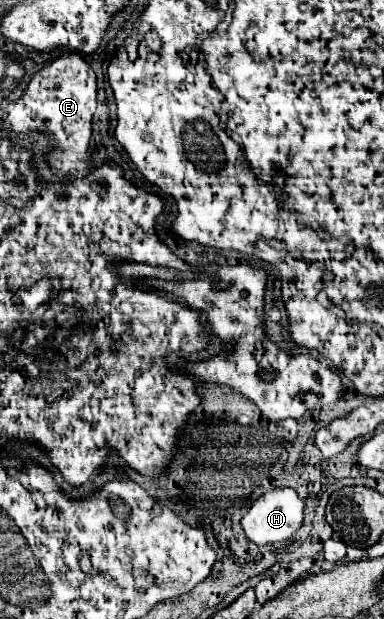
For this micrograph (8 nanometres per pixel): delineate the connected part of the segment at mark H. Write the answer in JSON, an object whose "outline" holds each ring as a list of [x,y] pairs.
{"outline":[[[273,488],[265,492],[259,500],[255,500],[251,510],[243,516],[241,524],[243,524],[245,536],[255,544],[273,544],[273,542],[289,540],[301,528],[303,508],[305,508],[305,502],[303,498],[297,496],[293,488]]]}

